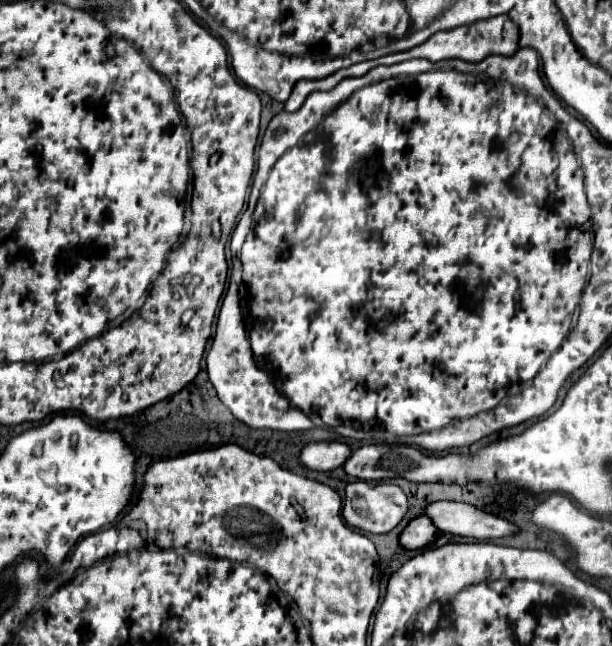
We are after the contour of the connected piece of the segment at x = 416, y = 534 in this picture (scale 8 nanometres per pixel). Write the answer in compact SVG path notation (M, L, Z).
M421 515L407 523L403 533L399 535L399 543L403 545L403 549L421 549L421 547L433 543L437 535L439 535L439 531L433 527L431 519Z

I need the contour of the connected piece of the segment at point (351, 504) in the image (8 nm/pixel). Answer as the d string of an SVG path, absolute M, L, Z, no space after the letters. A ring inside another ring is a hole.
M355 481L345 487L343 517L351 527L357 527L367 533L389 533L405 515L407 497L395 483L385 481Z

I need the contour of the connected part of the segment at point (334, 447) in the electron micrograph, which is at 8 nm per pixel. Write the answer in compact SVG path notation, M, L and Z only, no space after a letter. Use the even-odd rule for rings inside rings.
M313 441L307 443L301 451L299 451L299 461L307 467L307 469L315 469L315 471L331 471L343 465L343 459L347 459L349 447L345 443L327 443L327 441Z

